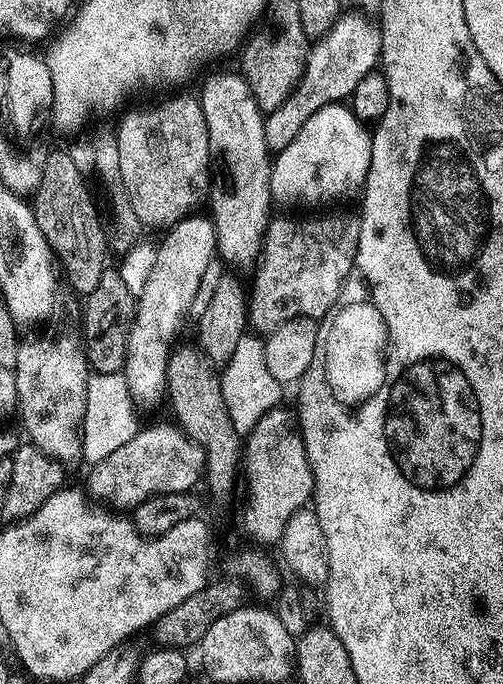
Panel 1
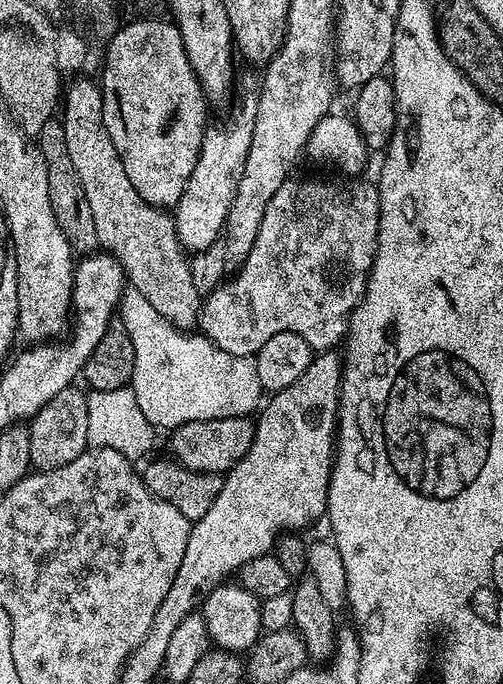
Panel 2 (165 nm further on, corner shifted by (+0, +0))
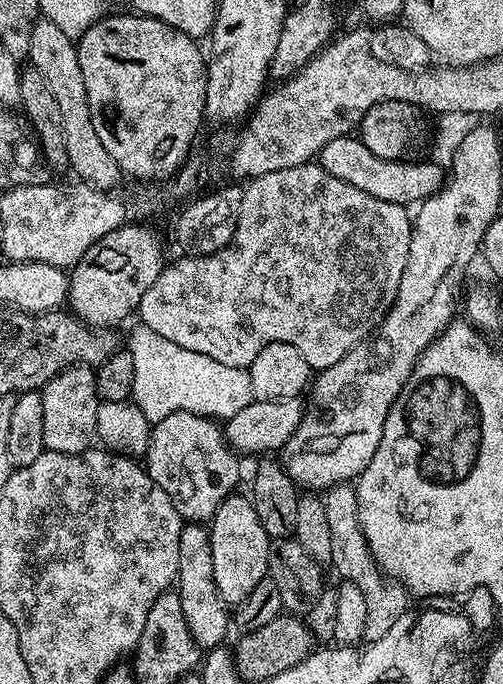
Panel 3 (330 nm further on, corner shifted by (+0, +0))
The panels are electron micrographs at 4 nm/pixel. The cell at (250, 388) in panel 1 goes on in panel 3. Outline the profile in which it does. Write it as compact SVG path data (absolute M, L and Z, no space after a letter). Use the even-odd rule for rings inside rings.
M136 326L130 351L134 358L132 400L151 422L175 412L211 416L218 422L226 422L256 399L248 369L214 362L214 358L206 358L206 354L194 354L194 350L169 342L149 328Z

